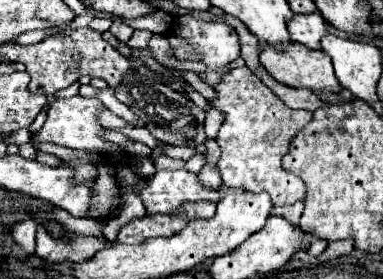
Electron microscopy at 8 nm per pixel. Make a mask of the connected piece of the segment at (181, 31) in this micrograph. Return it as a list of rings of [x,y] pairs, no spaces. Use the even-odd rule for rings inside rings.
[[[182,16],[182,18],[174,20],[172,34],[176,38],[184,40],[186,44],[190,44],[194,48],[194,52],[198,52],[200,62],[206,64],[206,72],[200,74],[200,80],[206,82],[206,84],[210,84],[210,86],[216,86],[222,80],[222,76],[226,74],[228,64],[234,62],[240,56],[238,34],[236,34],[236,30],[232,26],[228,26],[224,22],[202,22],[202,20],[190,18],[190,16]]]

